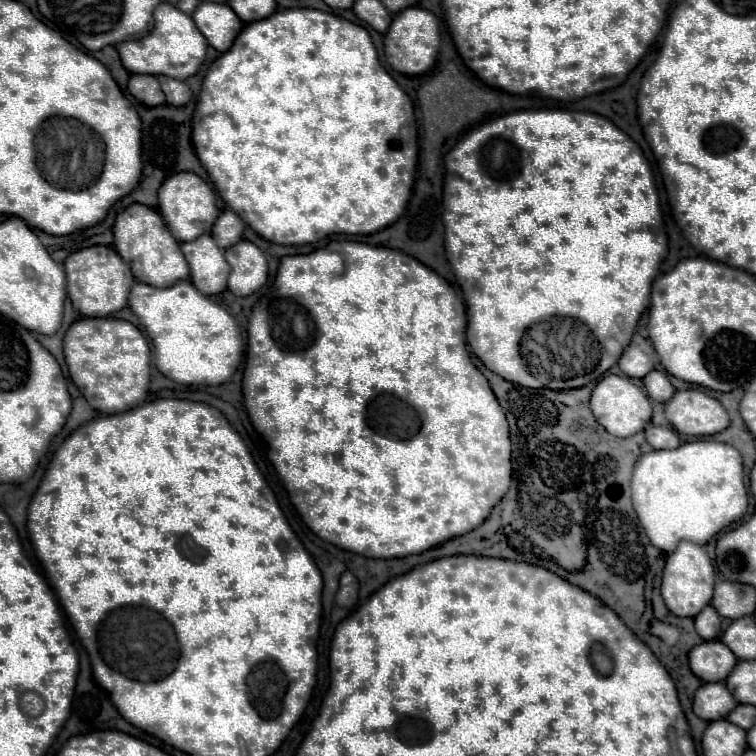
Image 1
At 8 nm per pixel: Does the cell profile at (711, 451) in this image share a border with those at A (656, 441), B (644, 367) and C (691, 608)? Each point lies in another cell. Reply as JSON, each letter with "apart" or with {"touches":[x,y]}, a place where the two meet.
{"A":{"touches":[667,448]},"B":"apart","C":{"touches":[688,541]}}

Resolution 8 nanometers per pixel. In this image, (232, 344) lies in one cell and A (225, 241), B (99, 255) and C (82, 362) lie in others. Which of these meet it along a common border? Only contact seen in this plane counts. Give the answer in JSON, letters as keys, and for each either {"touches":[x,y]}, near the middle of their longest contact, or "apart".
{"A":"apart","B":{"touches":[129,293]},"C":{"touches":[149,343]}}

